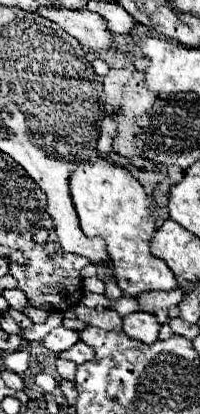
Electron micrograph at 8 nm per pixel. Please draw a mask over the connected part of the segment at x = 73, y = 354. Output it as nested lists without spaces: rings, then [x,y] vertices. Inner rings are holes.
[[[79,341],[79,343],[75,343],[71,349],[67,349],[67,351],[61,351],[61,353],[59,353],[59,357],[69,359],[69,361],[75,361],[75,363],[89,361],[89,359],[93,359],[93,355],[95,355],[93,347],[89,347],[89,345],[87,345],[87,343],[83,343],[83,341]]]

